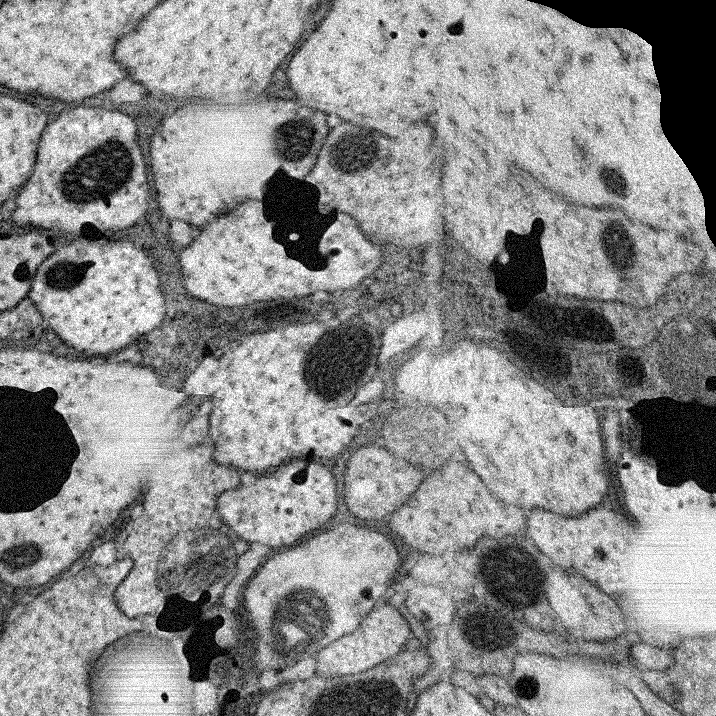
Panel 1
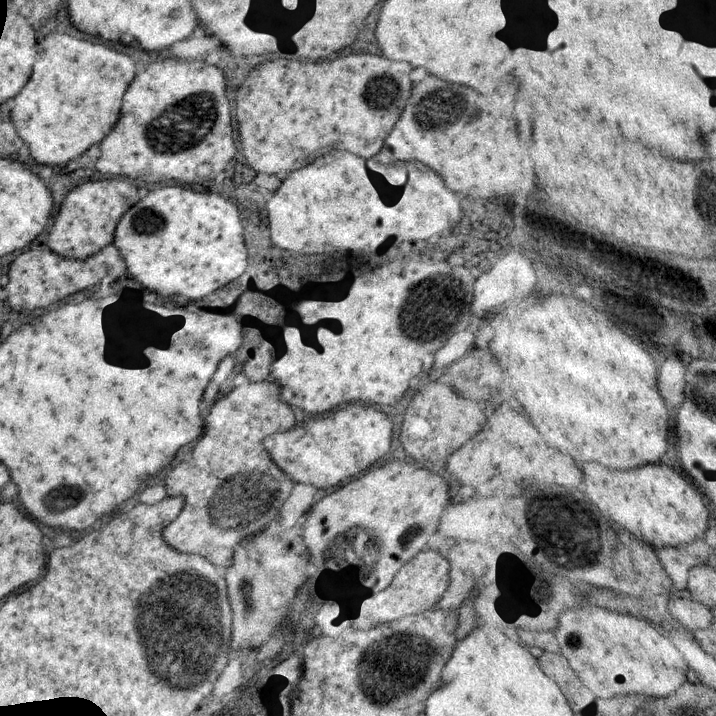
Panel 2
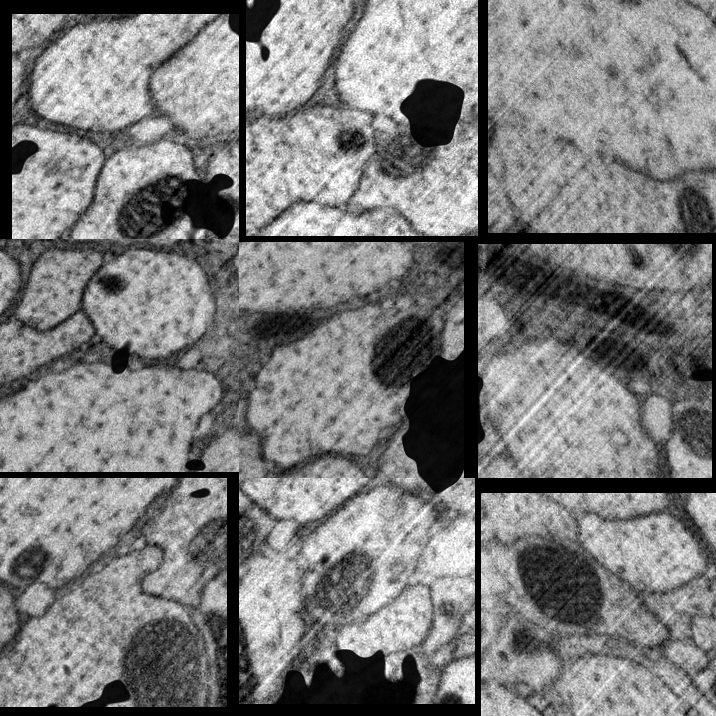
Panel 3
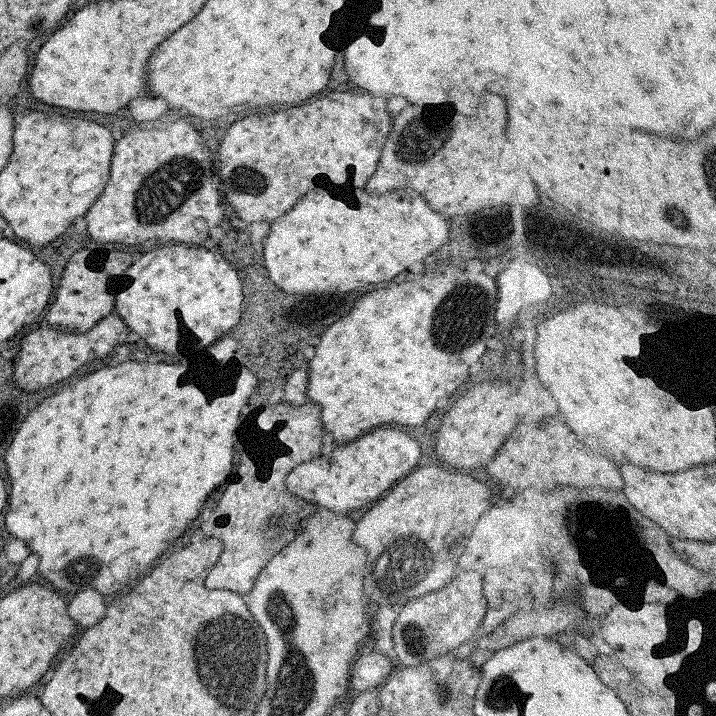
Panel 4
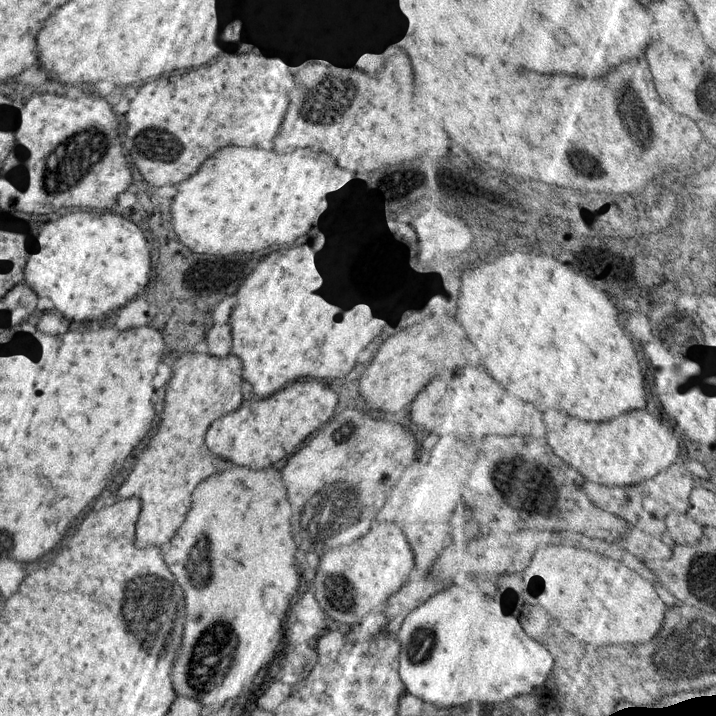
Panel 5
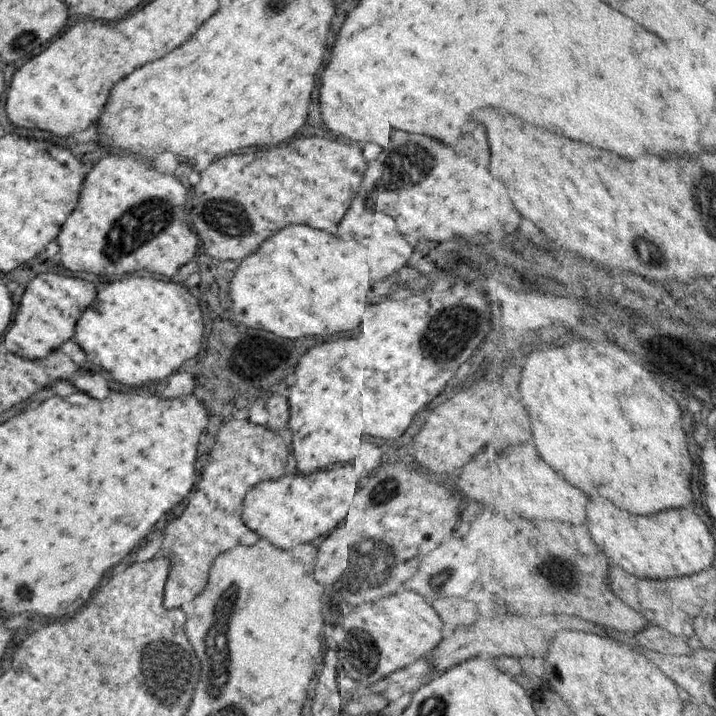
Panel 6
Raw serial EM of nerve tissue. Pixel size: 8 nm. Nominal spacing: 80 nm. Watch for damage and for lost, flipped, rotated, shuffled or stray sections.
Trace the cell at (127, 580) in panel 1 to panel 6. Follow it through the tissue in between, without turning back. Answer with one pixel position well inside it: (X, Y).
(242, 454)

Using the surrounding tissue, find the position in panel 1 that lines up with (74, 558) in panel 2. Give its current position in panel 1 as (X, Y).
(27, 617)

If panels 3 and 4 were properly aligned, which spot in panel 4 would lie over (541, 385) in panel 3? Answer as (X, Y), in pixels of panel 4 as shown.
(584, 349)

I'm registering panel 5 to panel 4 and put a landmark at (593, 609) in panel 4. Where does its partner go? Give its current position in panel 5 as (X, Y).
(516, 559)

